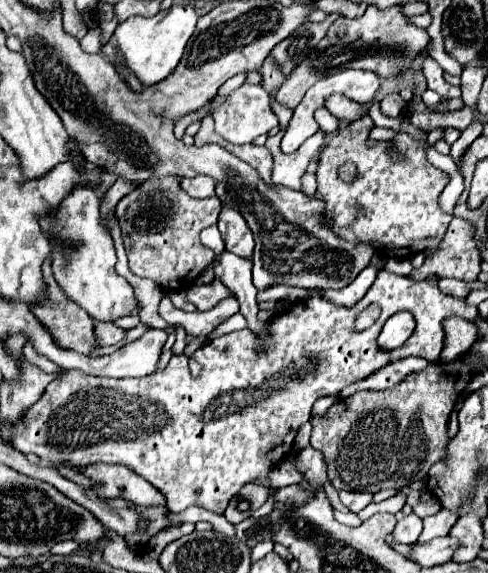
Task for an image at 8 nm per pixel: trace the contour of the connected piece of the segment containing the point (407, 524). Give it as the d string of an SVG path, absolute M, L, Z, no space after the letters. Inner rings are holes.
M409 514L397 522L393 530L393 542L397 544L413 544L421 534L421 518L417 514Z

